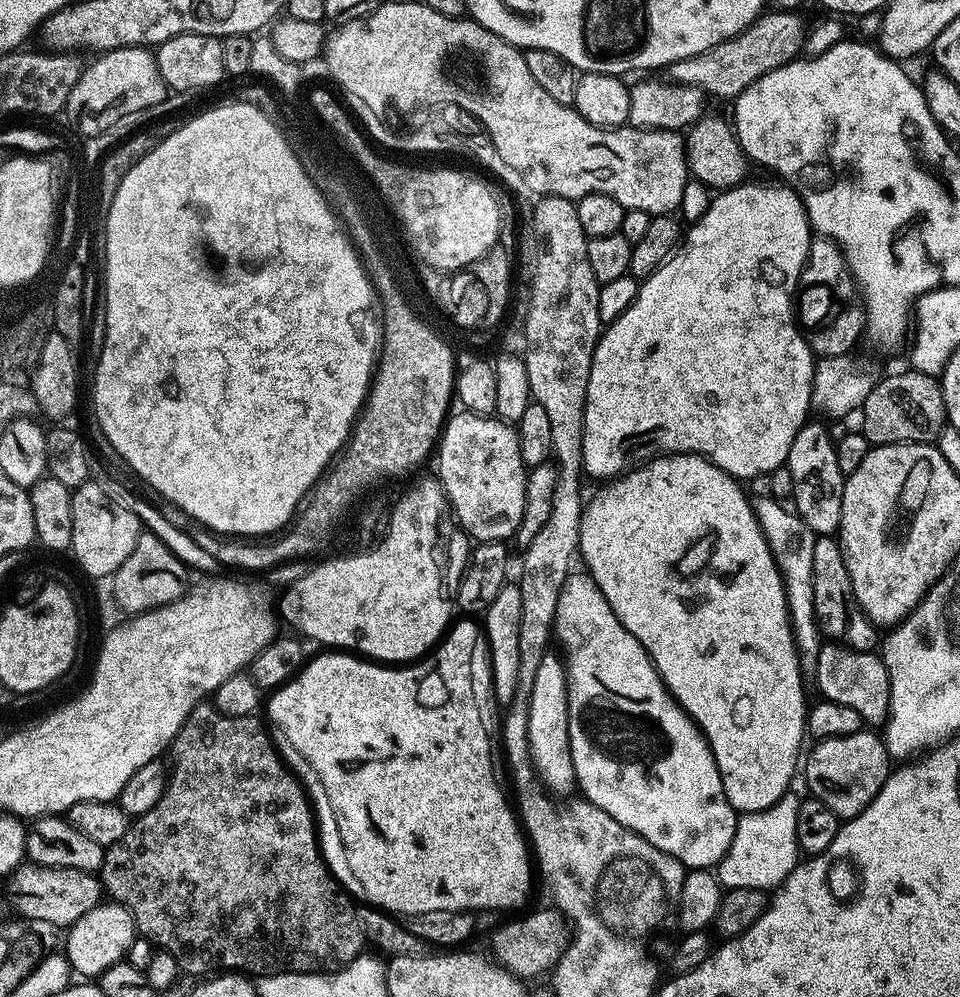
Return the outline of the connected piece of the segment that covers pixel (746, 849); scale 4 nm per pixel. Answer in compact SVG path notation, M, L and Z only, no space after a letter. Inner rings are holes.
M795 791L785 792L774 806L761 812L746 812L737 819L736 833L730 842L730 850L721 858L718 875L725 889L754 887L775 890L793 872L798 863L798 806L801 802Z

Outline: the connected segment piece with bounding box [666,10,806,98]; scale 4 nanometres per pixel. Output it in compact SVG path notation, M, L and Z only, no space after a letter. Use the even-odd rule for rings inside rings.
M792 10L765 11L737 36L723 40L721 44L702 54L694 54L690 58L682 58L668 65L667 79L677 84L699 88L709 97L740 96L742 90L749 88L758 78L770 74L770 70L780 68L801 55L800 46L803 40L805 43L806 28L804 32L804 24L796 15Z

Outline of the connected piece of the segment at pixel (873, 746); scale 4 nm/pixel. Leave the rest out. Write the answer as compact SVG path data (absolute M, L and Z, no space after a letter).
M861 730L854 734L835 736L829 740L816 740L812 753L802 764L802 776L815 799L826 802L830 810L839 816L841 821L851 820L860 815L866 806L882 790L890 771L890 757L883 739L872 730Z

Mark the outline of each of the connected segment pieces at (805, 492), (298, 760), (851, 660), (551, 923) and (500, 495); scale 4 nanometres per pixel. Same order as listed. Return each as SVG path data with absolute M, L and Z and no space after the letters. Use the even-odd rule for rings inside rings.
M812 418L801 426L794 438L794 446L790 446L786 467L790 470L790 478L794 478L791 499L796 500L795 511L812 528L813 532L817 534L835 533L840 527L840 519L842 518L842 494L844 493L846 473L838 470L838 454L827 423L819 424L815 418Z
M460 618L455 621L449 627L446 635L437 643L434 651L431 654L425 655L419 662L409 663L407 666L385 666L380 662L373 662L368 658L361 658L356 654L345 654L340 650L332 650L327 654L328 656L320 656L317 660L312 659L301 669L299 676L293 677L288 681L287 684L280 685L279 688L275 689L271 693L272 696L267 697L266 708L268 704L268 716L272 719L271 727L277 728L280 731L278 735L278 744L282 749L282 758L285 763L289 764L289 767L293 771L303 772L304 775L309 777L309 783L312 784L310 787L310 794L313 795L314 802L318 802L319 806L325 811L332 811L334 813L334 822L331 817L327 818L324 824L324 832L322 833L323 849L328 848L328 831L333 828L333 825L337 825L340 828L344 828L344 839L340 841L340 857L342 862L346 862L348 868L348 876L352 876L352 880L356 880L356 890L351 894L357 901L363 902L365 905L373 908L381 909L389 914L399 914L404 918L411 918L418 914L430 914L430 910L458 910L459 912L472 912L477 910L476 908L516 908L524 899L528 896L528 891L532 888L532 876L534 880L534 864L530 859L530 848L526 843L525 833L522 831L521 825L518 823L517 813L508 805L508 800L504 797L502 789L496 785L496 760L492 757L492 729L497 729L498 722L490 717L486 712L485 706L482 704L482 700L478 693L476 693L476 684L472 681L472 659L476 656L476 639L481 639L482 628L479 623L476 624L475 619L472 618Z
M840 642L821 643L818 662L814 666L819 695L825 700L842 702L842 706L851 706L858 710L865 725L883 725L888 719L890 706L890 678L883 659L875 651L859 652L857 648L845 646Z
M554 906L536 910L495 930L491 940L491 957L495 963L519 979L527 980L554 968L570 944L570 928Z
M463 410L449 415L443 433L438 441L438 456L440 452L440 473L438 473L438 479L444 489L444 495L447 496L451 511L454 513L454 519L463 528L465 533L473 541L476 542L504 542L508 539L515 537L518 526L522 522L522 514L524 513L524 507L526 506L526 482L528 481L528 472L525 469L522 462L522 454L520 453L520 447L518 446L518 438L516 437L516 429L509 424L504 423L499 418L493 418L492 416L477 416L474 412L465 412Z

